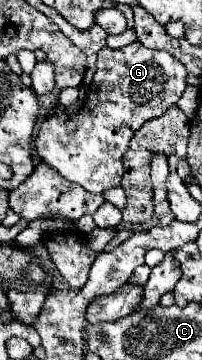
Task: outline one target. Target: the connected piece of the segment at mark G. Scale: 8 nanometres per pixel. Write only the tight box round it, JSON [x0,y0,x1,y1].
[34,42,186,194]

